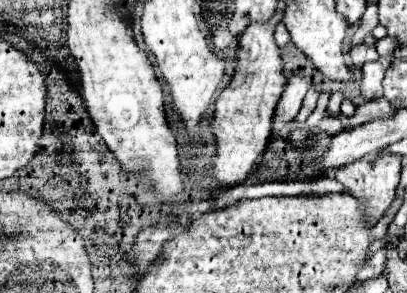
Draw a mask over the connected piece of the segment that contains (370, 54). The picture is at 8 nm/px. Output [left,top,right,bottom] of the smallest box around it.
[350,44,378,68]

